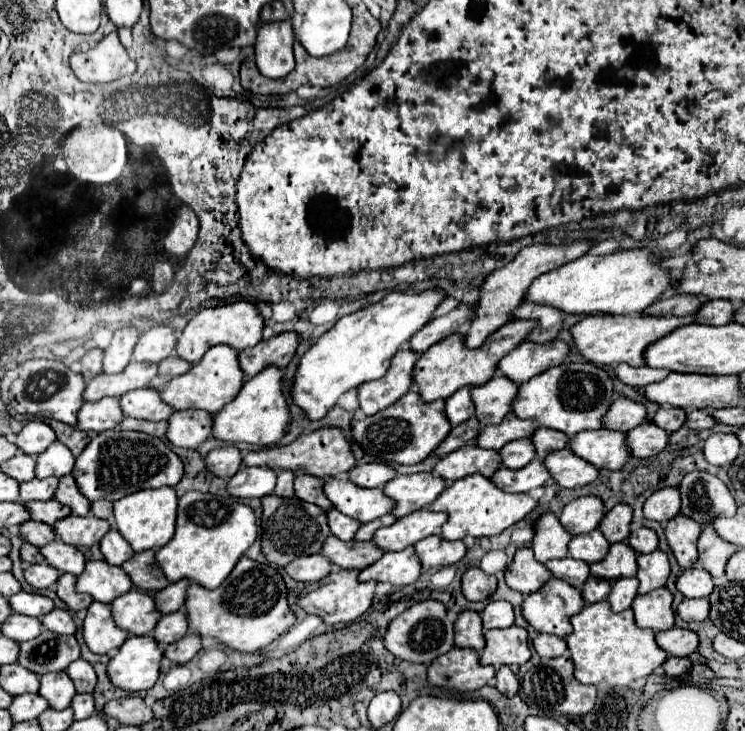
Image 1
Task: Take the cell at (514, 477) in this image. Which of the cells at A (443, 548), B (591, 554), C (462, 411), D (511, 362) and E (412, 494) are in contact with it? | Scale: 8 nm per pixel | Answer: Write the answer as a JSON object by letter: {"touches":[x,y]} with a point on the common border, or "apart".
{"A":"apart","B":"apart","C":"apart","D":"apart","E":"apart"}

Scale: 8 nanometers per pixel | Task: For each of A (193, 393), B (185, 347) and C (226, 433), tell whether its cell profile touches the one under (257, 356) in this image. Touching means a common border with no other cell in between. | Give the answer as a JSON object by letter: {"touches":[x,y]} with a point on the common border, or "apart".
{"A":{"touches":[240,366]},"B":{"touches":[249,346]},"C":{"touches":[264,369]}}

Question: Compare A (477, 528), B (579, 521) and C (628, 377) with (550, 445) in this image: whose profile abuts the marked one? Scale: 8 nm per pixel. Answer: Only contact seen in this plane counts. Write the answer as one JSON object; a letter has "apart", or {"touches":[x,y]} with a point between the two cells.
{"A":"apart","B":"apart","C":"apart"}

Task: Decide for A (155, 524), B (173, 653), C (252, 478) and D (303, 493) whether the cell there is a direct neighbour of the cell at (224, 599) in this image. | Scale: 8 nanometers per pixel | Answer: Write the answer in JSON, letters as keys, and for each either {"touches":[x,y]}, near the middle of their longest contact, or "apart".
{"A":"apart","B":{"touches":[195,633]},"C":"apart","D":"apart"}

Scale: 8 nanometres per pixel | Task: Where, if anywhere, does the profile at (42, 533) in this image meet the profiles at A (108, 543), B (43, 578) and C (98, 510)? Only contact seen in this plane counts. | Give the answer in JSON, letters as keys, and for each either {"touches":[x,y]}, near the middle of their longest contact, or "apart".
{"A":"apart","B":"apart","C":"apart"}

